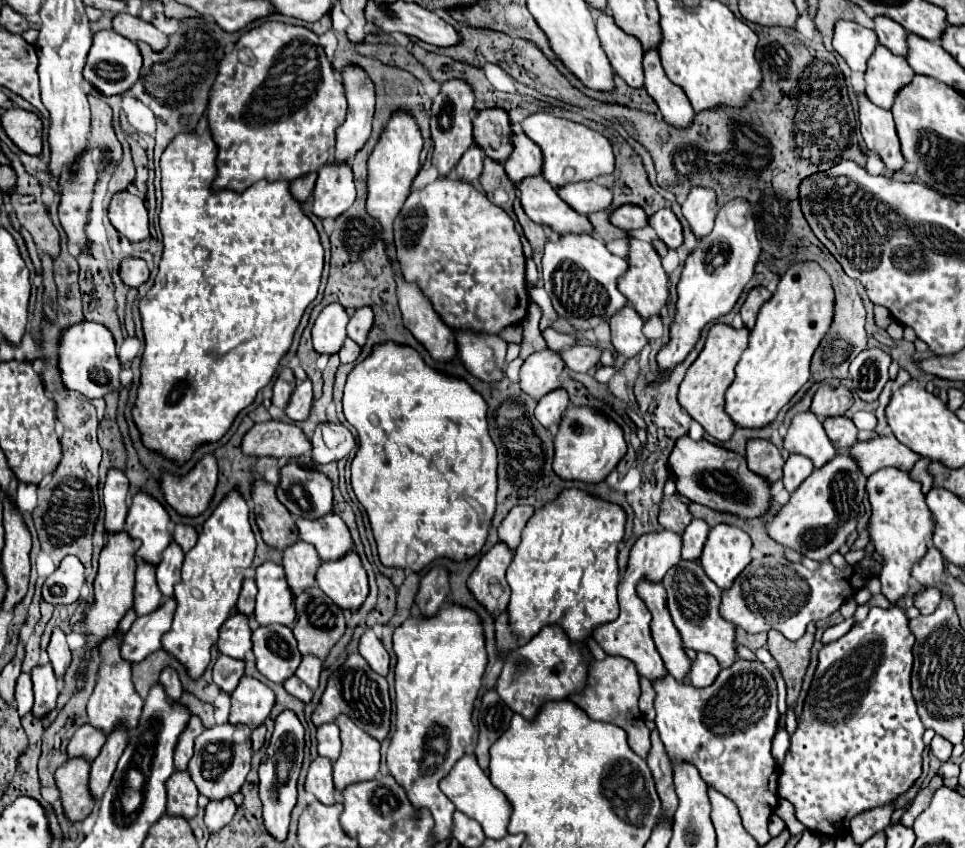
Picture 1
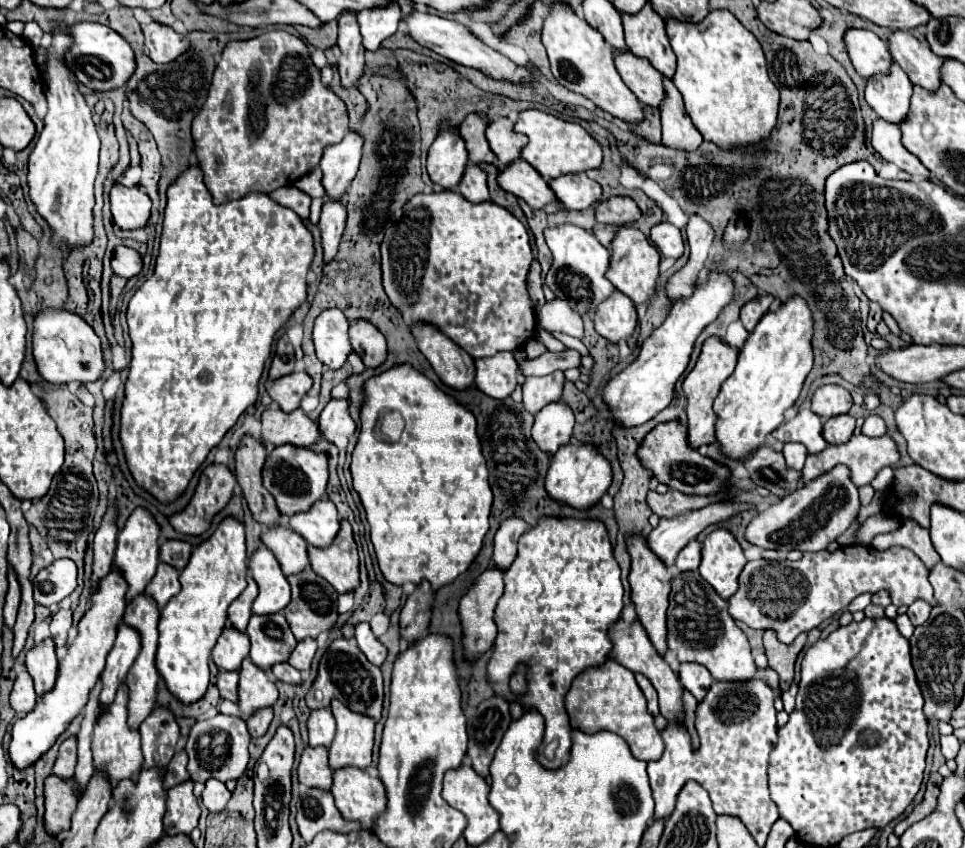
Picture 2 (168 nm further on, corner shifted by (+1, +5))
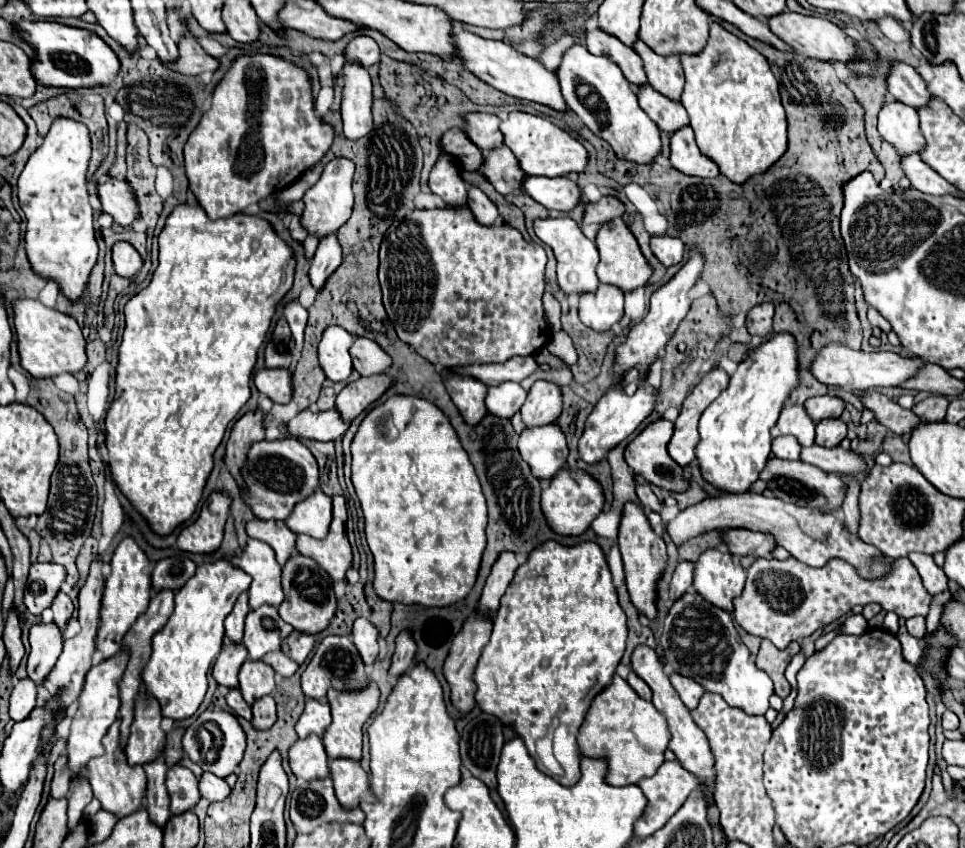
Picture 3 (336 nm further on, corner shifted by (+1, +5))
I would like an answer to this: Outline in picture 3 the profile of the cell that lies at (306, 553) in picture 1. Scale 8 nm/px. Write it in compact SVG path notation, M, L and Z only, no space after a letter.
M254 519L246 525L246 531L252 539L260 539L268 543L274 549L276 559L282 567L296 553L296 535L286 527L284 521Z

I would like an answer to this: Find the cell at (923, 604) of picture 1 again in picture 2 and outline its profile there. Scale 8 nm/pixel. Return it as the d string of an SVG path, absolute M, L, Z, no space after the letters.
M914 601L914 603L908 607L906 615L910 617L912 625L918 627L918 625L922 625L922 623L930 617L930 611L932 611L932 607L930 607L926 601Z

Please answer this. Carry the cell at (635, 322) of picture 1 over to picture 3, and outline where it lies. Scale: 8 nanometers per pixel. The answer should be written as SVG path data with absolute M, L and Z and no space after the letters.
M600 285L596 293L580 295L578 309L586 327L606 333L624 317L624 293L614 285Z

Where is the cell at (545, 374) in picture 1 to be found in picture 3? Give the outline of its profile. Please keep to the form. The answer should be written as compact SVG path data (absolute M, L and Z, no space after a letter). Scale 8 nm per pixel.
M536 381L528 391L528 399L520 411L522 411L522 421L528 427L554 423L562 411L560 387L550 381Z

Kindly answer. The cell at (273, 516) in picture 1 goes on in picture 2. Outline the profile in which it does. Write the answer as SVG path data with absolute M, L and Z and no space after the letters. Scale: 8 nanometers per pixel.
M244 435L234 455L234 475L254 519L266 527L278 527L278 509L274 497L262 485L262 465L266 459L264 443Z

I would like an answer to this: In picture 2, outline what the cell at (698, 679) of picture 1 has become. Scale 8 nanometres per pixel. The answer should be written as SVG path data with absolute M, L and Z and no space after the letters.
M682 663L678 669L678 677L680 677L680 683L696 697L696 701L702 701L710 685L714 683L710 671L706 671L702 665L696 665L696 663Z

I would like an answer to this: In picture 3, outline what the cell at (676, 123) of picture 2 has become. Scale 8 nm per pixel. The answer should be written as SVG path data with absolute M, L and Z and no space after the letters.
M684 125L670 135L670 163L678 171L696 177L716 177L720 173L718 165L698 149L690 125Z

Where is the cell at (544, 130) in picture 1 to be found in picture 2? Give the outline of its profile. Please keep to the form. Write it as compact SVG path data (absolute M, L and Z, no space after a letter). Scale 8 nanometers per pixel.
M520 111L514 123L516 133L524 133L528 143L522 147L522 159L526 159L544 179L562 177L566 173L580 173L588 169L598 169L602 163L602 147L590 137L578 123L558 119L544 111Z

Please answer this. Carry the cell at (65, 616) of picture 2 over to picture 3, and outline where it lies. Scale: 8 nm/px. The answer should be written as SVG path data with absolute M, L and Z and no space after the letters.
M60 591L58 597L56 597L54 603L52 603L52 611L54 611L54 623L56 623L60 629L64 629L66 623L70 621L70 617L72 617L72 613L74 613L74 605L72 605L70 597Z

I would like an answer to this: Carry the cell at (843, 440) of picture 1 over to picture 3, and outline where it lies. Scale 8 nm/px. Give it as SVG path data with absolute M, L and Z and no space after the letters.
M822 419L816 423L816 443L822 447L836 447L846 437L846 423L842 419Z

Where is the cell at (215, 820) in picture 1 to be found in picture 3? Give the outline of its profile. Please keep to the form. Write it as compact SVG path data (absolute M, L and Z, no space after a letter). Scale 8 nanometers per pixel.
M204 773L200 779L200 793L204 799L214 803L214 801L224 801L230 795L230 787L226 785L224 779L214 777L212 773Z

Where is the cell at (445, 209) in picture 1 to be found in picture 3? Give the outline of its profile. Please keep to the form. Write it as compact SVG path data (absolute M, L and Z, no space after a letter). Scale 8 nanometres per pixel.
M444 207L444 209L414 209L410 211L404 221L398 223L398 227L390 227L384 235L384 241L380 245L380 285L384 293L384 307L386 313L398 333L398 337L412 345L424 359L436 365L436 369L442 367L466 367L474 363L502 363L508 361L514 355L532 355L538 349L542 349L550 339L550 329L546 327L544 309L542 309L542 293L544 293L544 267L546 267L546 253L542 247L534 247L528 241L524 241L522 233L500 221L490 227L480 225L468 207Z

